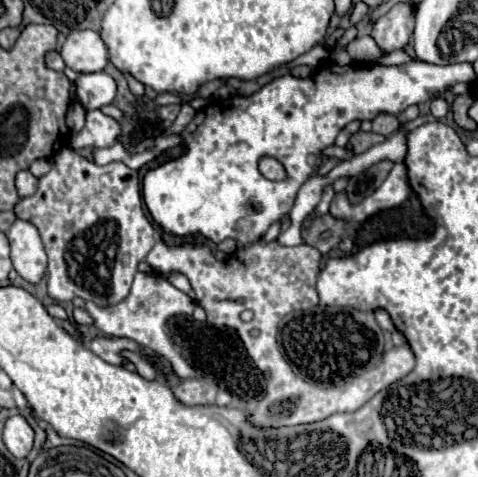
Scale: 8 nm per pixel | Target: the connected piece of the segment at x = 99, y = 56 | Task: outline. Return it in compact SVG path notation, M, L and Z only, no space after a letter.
M96 31L70 33L60 55L76 73L102 71L108 63L108 51Z

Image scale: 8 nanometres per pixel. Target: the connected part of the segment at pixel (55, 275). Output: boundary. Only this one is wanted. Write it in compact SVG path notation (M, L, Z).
M68 147L56 153L54 167L40 177L38 191L30 197L20 197L14 205L14 213L18 219L30 221L40 231L48 253L48 293L56 303L72 301L74 297L92 301L98 307L114 307L122 303L130 295L136 265L156 245L154 227L142 209L138 171L132 171L120 161L100 167Z

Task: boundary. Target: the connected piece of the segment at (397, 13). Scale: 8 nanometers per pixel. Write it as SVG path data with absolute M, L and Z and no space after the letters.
M398 3L374 23L372 37L386 53L390 53L406 47L412 29L414 29L414 5Z

